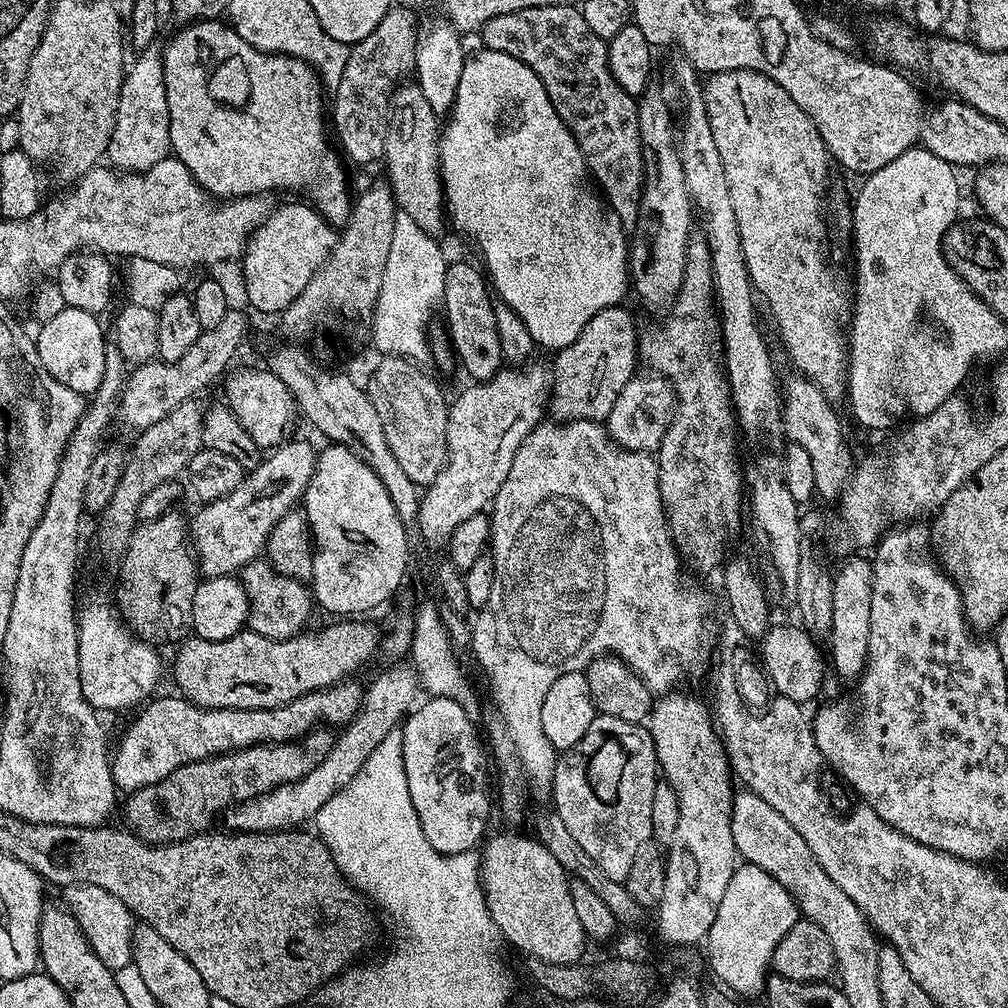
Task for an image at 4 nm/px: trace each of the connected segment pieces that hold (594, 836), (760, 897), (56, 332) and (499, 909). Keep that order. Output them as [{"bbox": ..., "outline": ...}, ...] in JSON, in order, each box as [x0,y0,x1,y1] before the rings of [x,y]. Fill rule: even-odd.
[{"bbox":[550,714,658,874],"outline":[[[598,714],[590,722],[590,730],[586,730],[586,734],[582,734],[580,741],[572,748],[567,749],[557,759],[550,793],[551,807],[558,814],[558,818],[562,818],[562,823],[566,825],[566,830],[570,830],[574,842],[578,842],[578,846],[582,846],[582,850],[586,850],[586,854],[590,854],[590,858],[594,858],[594,862],[598,862],[600,868],[605,870],[620,868],[620,872],[626,874],[630,870],[630,866],[634,864],[634,854],[638,854],[639,848],[653,839],[654,833],[652,831],[652,823],[650,822],[650,806],[654,806],[654,790],[657,783],[658,765],[656,762],[656,751],[654,750],[652,734],[647,727],[643,723],[635,724],[634,722],[626,722],[622,718]]]},{"bbox":[706,862,802,997],"outline":[[[747,862],[741,863],[736,873],[730,878],[730,886],[726,886],[726,894],[722,894],[722,902],[718,906],[718,914],[714,914],[714,926],[710,926],[706,943],[708,943],[708,964],[725,989],[731,990],[737,997],[761,995],[764,992],[766,971],[772,962],[772,952],[778,942],[782,942],[782,934],[790,930],[802,913],[796,907],[796,899],[766,870]]]},{"bbox":[35,307,106,394],"outline":[[[66,307],[62,314],[57,314],[54,319],[39,325],[35,333],[38,358],[42,358],[42,366],[50,370],[62,386],[75,392],[91,394],[98,390],[102,382],[102,370],[106,370],[106,341],[104,332],[95,315],[86,310]]]},{"bbox":[482,832,586,964],"outline":[[[500,832],[497,836],[489,835],[486,843],[483,845],[482,851],[482,883],[484,886],[484,897],[488,903],[488,908],[492,911],[494,922],[500,928],[501,935],[505,941],[508,940],[516,948],[521,948],[529,957],[536,957],[542,962],[575,964],[581,959],[579,957],[584,952],[584,944],[586,945],[586,937],[582,930],[582,922],[578,922],[578,914],[574,911],[574,902],[570,899],[570,876],[564,871],[562,866],[558,866],[558,861],[554,859],[554,854],[550,854],[550,850],[546,850],[546,846],[542,846],[536,838],[531,840],[526,836],[519,836],[516,832]]]}]

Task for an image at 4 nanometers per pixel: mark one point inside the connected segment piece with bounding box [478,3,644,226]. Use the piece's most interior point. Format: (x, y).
(554, 41)

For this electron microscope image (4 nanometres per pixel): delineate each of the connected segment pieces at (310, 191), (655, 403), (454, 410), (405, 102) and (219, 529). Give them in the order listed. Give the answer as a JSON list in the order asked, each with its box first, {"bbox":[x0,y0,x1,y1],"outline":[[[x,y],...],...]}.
[{"bbox":[162,19,354,226],"outline":[[[219,19],[188,22],[181,28],[184,29],[168,45],[163,45],[162,48],[164,81],[166,82],[166,106],[170,106],[171,155],[187,166],[190,174],[194,174],[196,181],[211,196],[222,200],[232,200],[235,196],[272,194],[275,188],[293,188],[294,191],[305,192],[309,196],[307,199],[310,201],[311,207],[320,213],[327,224],[343,226],[352,212],[354,200],[351,195],[348,197],[348,176],[344,173],[345,161],[335,147],[332,149],[328,145],[328,136],[324,133],[324,124],[326,128],[326,100],[324,104],[324,94],[326,92],[322,87],[320,77],[317,75],[317,70],[298,57],[281,55],[278,52],[263,52],[261,49],[255,48],[229,27],[227,23],[221,22]]]},{"bbox":[606,374,674,452],"outline":[[[633,374],[622,386],[606,421],[608,436],[619,448],[631,452],[648,452],[659,445],[665,426],[672,423],[674,393],[672,385],[659,374]]]},{"bbox":[420,362,550,549],"outline":[[[528,362],[520,366],[504,366],[494,374],[492,380],[481,380],[469,383],[448,405],[448,425],[446,426],[446,446],[448,461],[434,478],[434,482],[423,489],[420,497],[420,537],[429,549],[443,549],[448,537],[458,530],[466,518],[475,512],[484,512],[495,500],[502,482],[506,482],[506,474],[510,474],[510,462],[514,462],[514,454],[518,446],[528,437],[533,428],[546,416],[546,405],[550,400],[550,372],[547,367]]]},{"bbox":[383,82,446,237],"outline":[[[404,82],[392,93],[390,111],[388,114],[388,129],[386,130],[386,142],[384,143],[383,167],[388,167],[387,181],[390,183],[392,196],[396,199],[399,211],[410,214],[426,234],[434,237],[441,235],[444,224],[446,228],[446,205],[442,199],[442,185],[440,183],[440,133],[442,131],[441,121],[437,114],[426,102],[416,82]]]},{"bbox":[190,439,317,577],"outline":[[[289,439],[279,448],[269,451],[261,459],[260,465],[251,469],[245,475],[244,481],[230,495],[207,501],[200,506],[196,517],[191,517],[190,520],[190,540],[194,545],[194,555],[199,571],[205,577],[230,576],[239,573],[241,568],[245,568],[267,549],[268,539],[274,526],[278,526],[280,519],[303,501],[306,486],[314,474],[317,455],[317,449],[315,447],[312,449],[306,441]]]}]

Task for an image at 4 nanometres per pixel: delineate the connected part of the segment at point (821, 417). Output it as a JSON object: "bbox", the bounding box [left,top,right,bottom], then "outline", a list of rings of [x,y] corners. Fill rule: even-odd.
{"bbox":[782,374,854,501],"outline":[[[799,374],[793,375],[793,380],[789,382],[788,385],[786,383],[783,385],[782,388],[782,429],[784,428],[784,432],[791,440],[791,443],[794,444],[801,444],[805,450],[807,450],[807,453],[810,454],[810,460],[814,462],[814,482],[816,483],[816,496],[819,497],[819,499],[824,500],[832,500],[835,501],[837,497],[839,497],[840,491],[843,490],[844,485],[848,483],[848,480],[850,477],[852,477],[853,471],[854,471],[854,459],[852,460],[852,452],[850,449],[848,449],[848,444],[846,441],[844,441],[844,432],[842,429],[840,429],[840,420],[838,417],[836,417],[836,412],[833,407],[833,405],[828,401],[824,395],[822,394],[822,390],[819,388],[817,384],[813,380],[809,380]]]}

